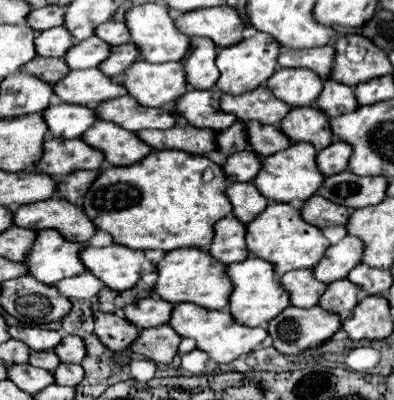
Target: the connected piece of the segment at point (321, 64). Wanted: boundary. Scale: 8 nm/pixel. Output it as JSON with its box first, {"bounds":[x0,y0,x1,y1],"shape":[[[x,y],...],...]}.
{"bounds":[278,46,332,78],"shape":[[[332,46],[324,48],[306,48],[306,50],[284,50],[278,56],[278,66],[282,68],[308,68],[326,78],[332,70]]]}

